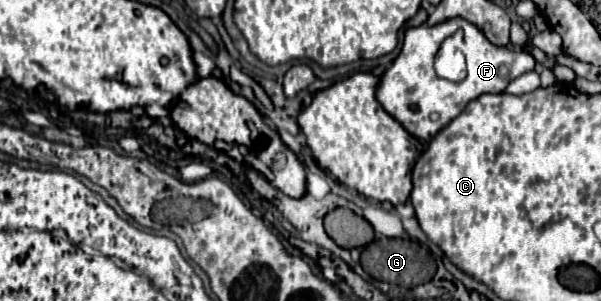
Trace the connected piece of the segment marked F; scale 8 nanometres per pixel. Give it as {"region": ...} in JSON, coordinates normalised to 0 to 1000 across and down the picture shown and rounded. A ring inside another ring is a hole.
{"region":[[[749,63],[732,83],[699,83],[676,103],[669,169],[652,223],[639,243],[629,282],[629,336],[632,349],[692,462],[715,468],[729,435],[735,435],[755,389],[769,375],[769,362],[792,322],[805,309],[839,309],[849,269],[885,236],[892,223],[892,196],[882,176],[852,176],[842,156],[819,150],[805,110],[779,76],[775,63]],[[762,96],[772,103],[772,196],[775,196],[775,256],[762,276],[735,262],[722,236],[722,196],[739,130],[752,123]]]}

